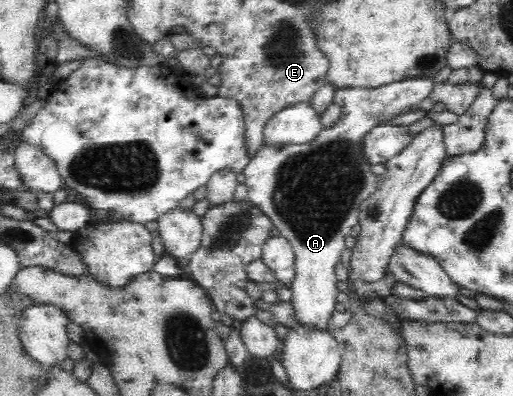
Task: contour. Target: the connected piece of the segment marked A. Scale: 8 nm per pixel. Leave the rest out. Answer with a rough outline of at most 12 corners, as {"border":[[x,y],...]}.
{"border":[[430,77],[338,89],[306,144],[266,144],[246,200],[291,244],[293,328],[331,331],[346,236],[378,175],[364,135]]}

